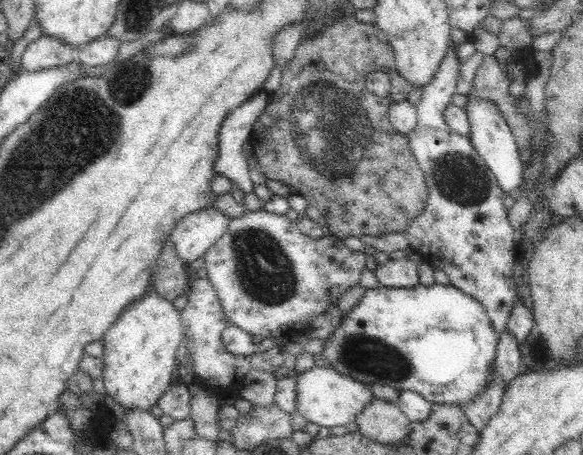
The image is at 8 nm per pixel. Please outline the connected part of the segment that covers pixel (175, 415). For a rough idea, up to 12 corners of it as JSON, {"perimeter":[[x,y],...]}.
{"perimeter":[[175,375],[156,404],[174,421],[190,417],[189,385]]}

